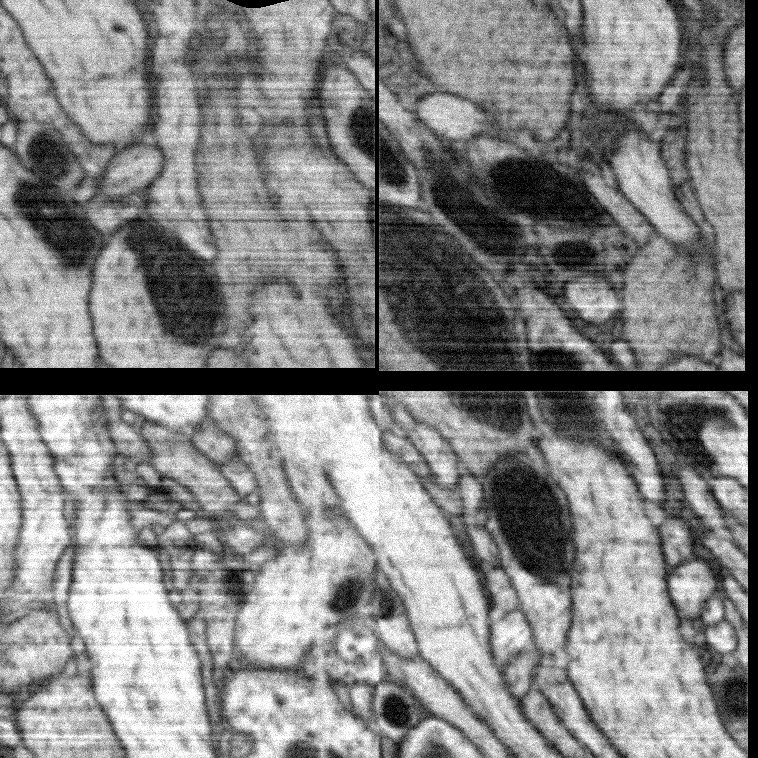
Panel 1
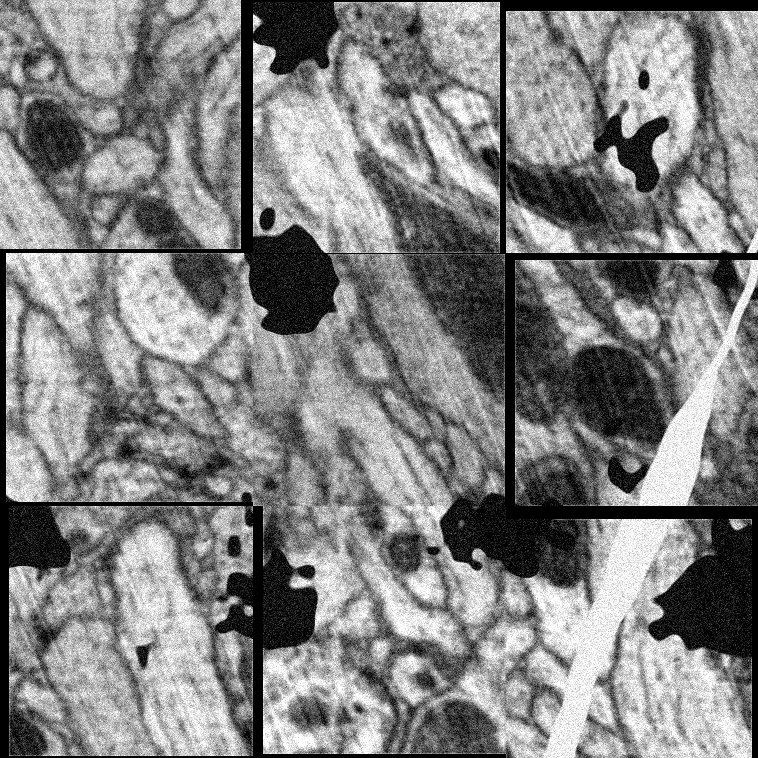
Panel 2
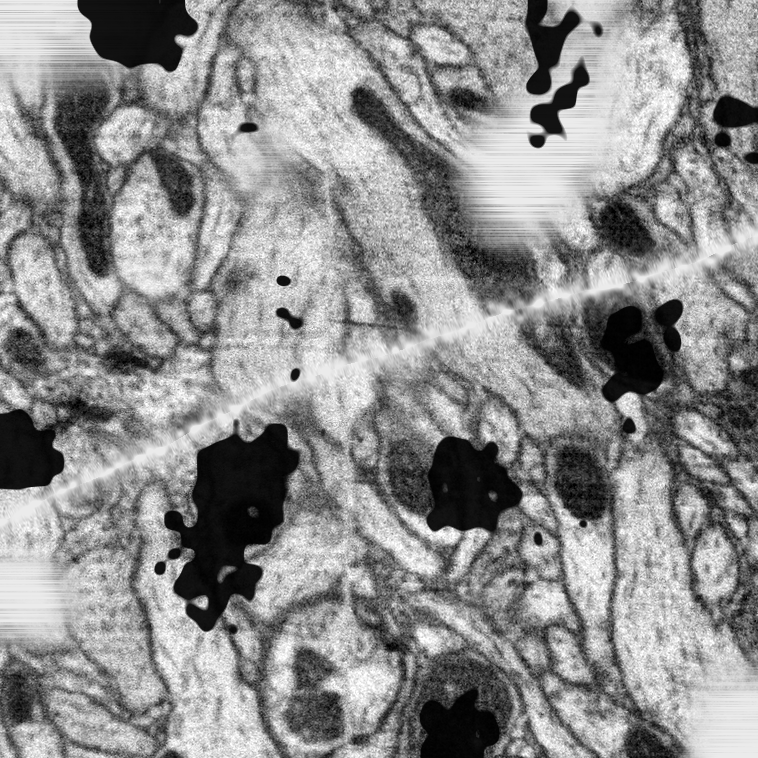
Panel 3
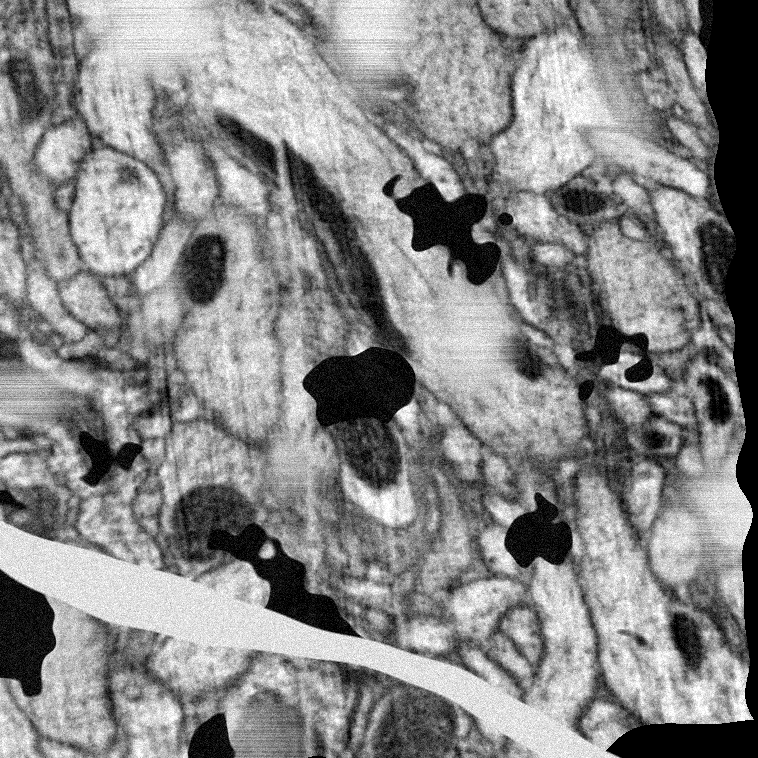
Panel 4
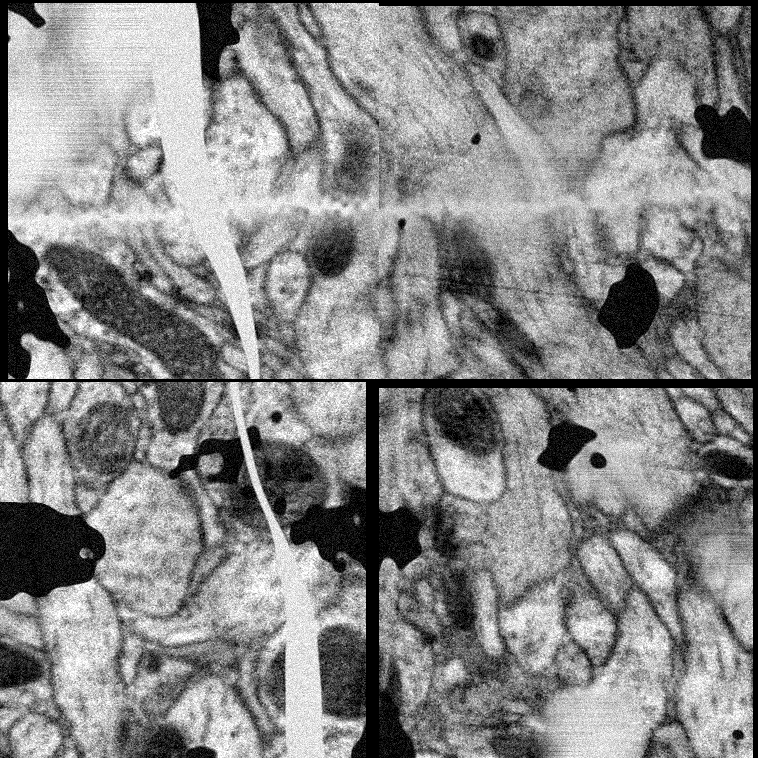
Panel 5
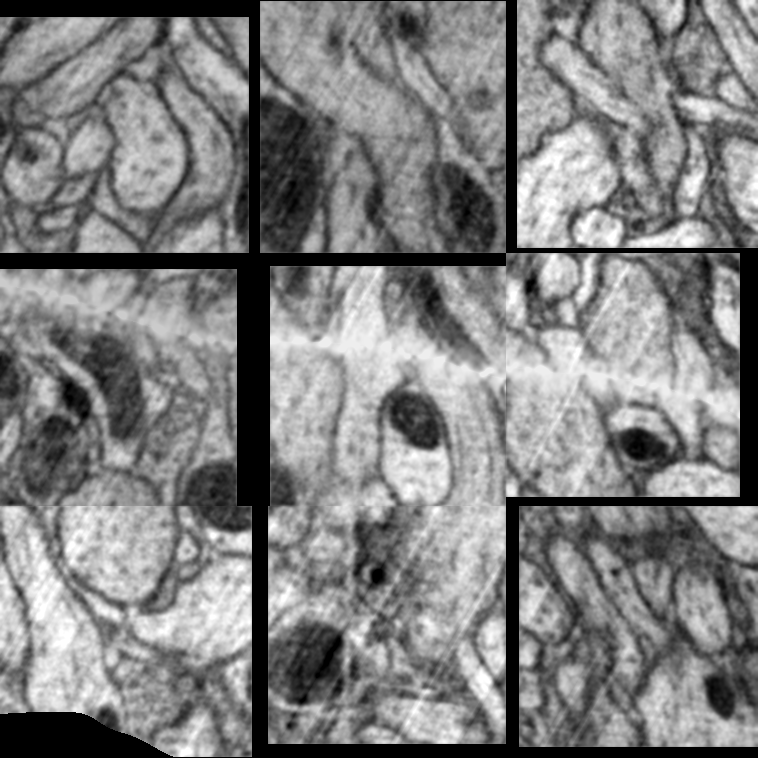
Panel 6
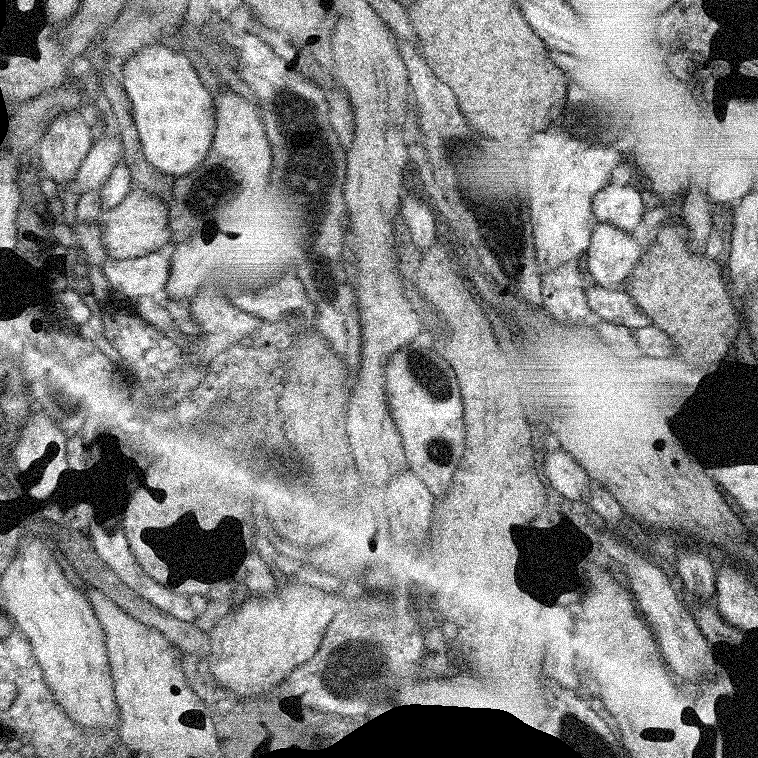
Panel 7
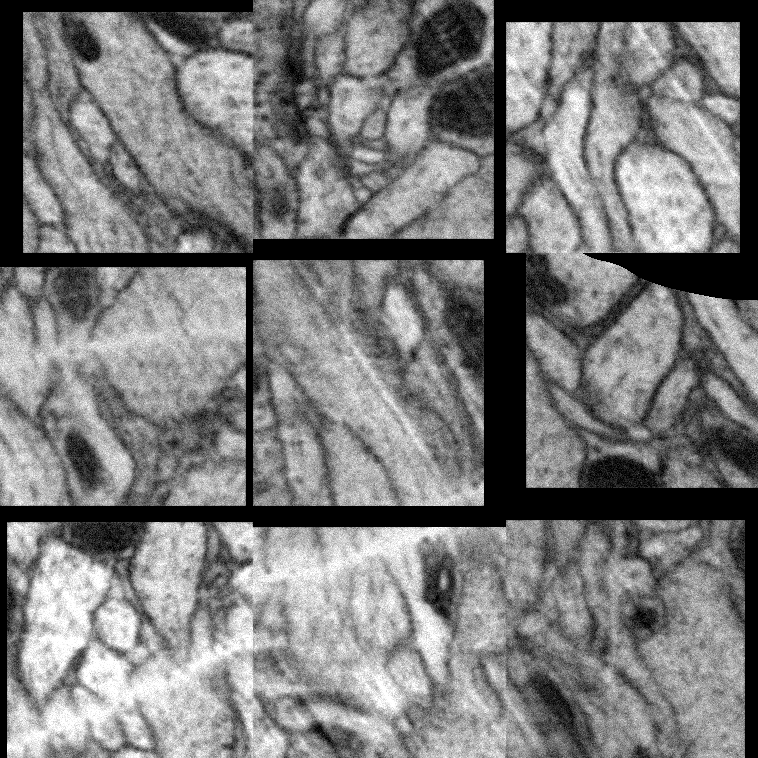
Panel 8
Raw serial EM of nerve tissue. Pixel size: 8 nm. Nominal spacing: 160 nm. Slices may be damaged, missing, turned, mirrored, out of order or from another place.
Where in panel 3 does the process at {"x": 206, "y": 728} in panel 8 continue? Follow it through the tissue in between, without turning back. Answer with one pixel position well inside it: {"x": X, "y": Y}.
{"x": 702, "y": 324}

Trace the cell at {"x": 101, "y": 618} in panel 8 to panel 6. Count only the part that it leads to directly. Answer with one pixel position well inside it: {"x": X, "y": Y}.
{"x": 604, "y": 233}

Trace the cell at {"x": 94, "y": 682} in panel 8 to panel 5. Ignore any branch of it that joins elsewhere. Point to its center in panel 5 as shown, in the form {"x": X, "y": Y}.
{"x": 666, "y": 282}

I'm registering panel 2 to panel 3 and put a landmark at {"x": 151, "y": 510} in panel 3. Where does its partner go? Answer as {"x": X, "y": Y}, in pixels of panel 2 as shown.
{"x": 145, "y": 566}

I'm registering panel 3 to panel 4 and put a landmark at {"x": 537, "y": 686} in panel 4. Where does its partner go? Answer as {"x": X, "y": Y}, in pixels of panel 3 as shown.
{"x": 563, "y": 707}

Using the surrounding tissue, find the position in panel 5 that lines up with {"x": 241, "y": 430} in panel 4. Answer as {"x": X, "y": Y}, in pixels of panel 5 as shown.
{"x": 322, "y": 401}

